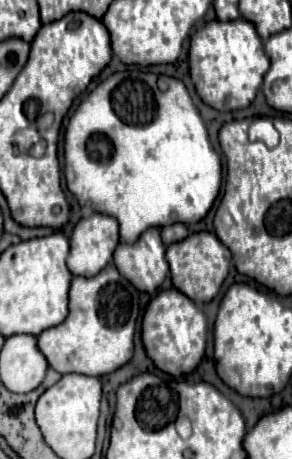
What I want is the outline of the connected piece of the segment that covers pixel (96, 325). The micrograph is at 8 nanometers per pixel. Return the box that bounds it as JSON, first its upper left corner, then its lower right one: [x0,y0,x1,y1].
[38,263,140,377]

